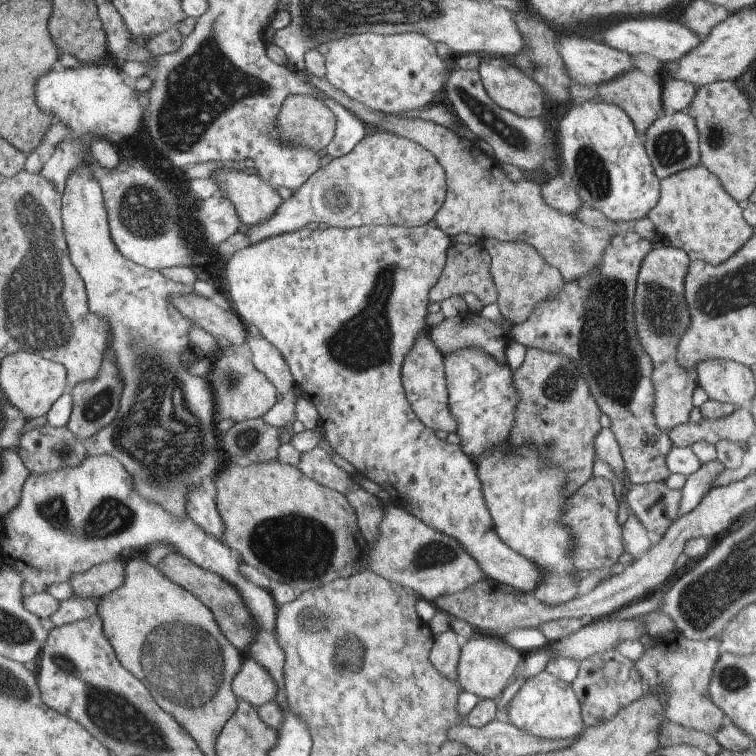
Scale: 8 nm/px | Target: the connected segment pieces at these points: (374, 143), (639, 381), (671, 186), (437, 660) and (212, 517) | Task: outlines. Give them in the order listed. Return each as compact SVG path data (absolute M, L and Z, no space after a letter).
M378 129L375 134L363 138L350 154L332 159L326 166L319 168L306 184L293 192L291 197L279 206L279 210L271 218L259 224L249 224L245 230L245 238L247 244L253 246L273 236L302 230L307 224L326 224L330 227L347 229L366 225L421 227L427 225L433 218L436 219L446 203L447 194L446 170L425 146Z
M635 232L617 233L607 246L603 260L591 270L591 274L585 274L573 282L567 280L559 294L549 296L549 300L541 302L533 310L527 322L511 329L511 339L525 349L539 348L555 354L565 354L575 362L575 366L579 366L581 374L590 384L591 394L598 400L599 408L612 422L611 428L619 442L620 456L631 485L665 481L669 475L666 456L672 448L670 437L655 424L655 390L651 382L654 366L651 365L647 352L643 352L645 348L639 344L639 336L635 332L634 290L638 269L652 248L650 240L637 236Z
M700 164L691 166L687 170L681 170L681 172L663 179L662 194L647 217L650 218L651 224L655 226L655 232L657 232L660 239L659 245L681 248L687 254L688 261L701 260L706 264L720 264L727 260L729 256L733 256L752 236L752 228L742 218L742 205L735 202L723 190L723 186L721 186L721 182L719 182L719 178L715 174L712 174Z
M450 629L443 634L437 634L434 638L434 646L431 650L431 660L435 668L445 676L445 678L457 681L458 667L462 656L462 647L457 642L457 634Z
M203 486L189 490L187 510L188 516L191 516L197 524L201 524L205 528L205 532L209 532L211 536L223 540L225 524L221 520L216 498L213 498Z

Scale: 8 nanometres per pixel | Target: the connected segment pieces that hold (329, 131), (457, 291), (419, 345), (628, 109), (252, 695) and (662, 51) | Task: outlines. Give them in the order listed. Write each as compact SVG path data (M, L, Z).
M295 94L283 104L277 128L283 144L289 142L291 146L305 146L319 152L333 142L337 118L333 110L314 96Z
M457 242L448 252L448 262L445 262L439 283L431 290L430 301L441 303L448 298L464 296L467 293L479 294L485 305L498 302L498 289L492 274L492 258L489 252L485 247L479 248L476 244Z
M429 314L427 316L427 328L417 338L413 350L407 354L407 360L403 362L402 378L411 407L417 417L432 430L440 430L448 434L458 433L459 420L455 412L451 410L449 386L446 376L445 355L439 350L439 346L433 340L433 329L445 322L445 314Z
M637 68L623 72L615 80L594 90L604 102L617 104L630 117L639 134L644 134L658 120L662 104L662 98L659 98L662 96L659 94L661 88L653 78L641 74Z
M249 658L245 659L241 671L235 676L233 688L239 700L247 700L258 709L275 701L279 692L275 678L267 674L267 670L261 664L257 664L257 660Z
M631 18L631 20L623 20L623 22L619 22L619 24L615 24L607 30L599 30L599 36L597 34L595 36L604 44L610 45L612 48L625 52L630 56L637 54L653 56L655 60L662 62L665 67L679 60L679 56L687 54L700 42L697 40L697 36L691 30L687 30L683 24L677 24L677 22L665 18Z

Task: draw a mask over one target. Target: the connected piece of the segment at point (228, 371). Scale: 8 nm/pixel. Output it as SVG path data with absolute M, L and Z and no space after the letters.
M230 347L219 354L212 354L213 370L209 382L215 394L216 414L219 419L230 419L236 423L251 419L264 419L265 414L279 401L277 386L253 366L253 362L241 354L231 351Z

